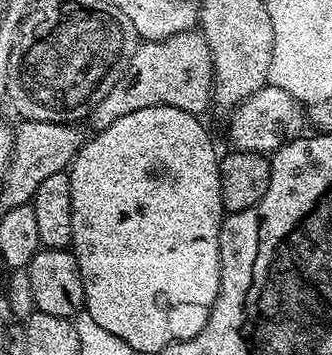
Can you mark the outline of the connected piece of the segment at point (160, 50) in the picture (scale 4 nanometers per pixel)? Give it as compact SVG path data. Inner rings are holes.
M197 30L176 33L172 37L164 37L153 41L139 42L132 53L132 61L128 69L108 89L108 97L94 106L88 116L88 123L94 126L95 132L108 129L112 121L120 121L120 117L128 117L128 113L136 113L136 109L184 109L189 115L205 116L206 106L209 108L214 93L214 62L208 49L208 41Z

